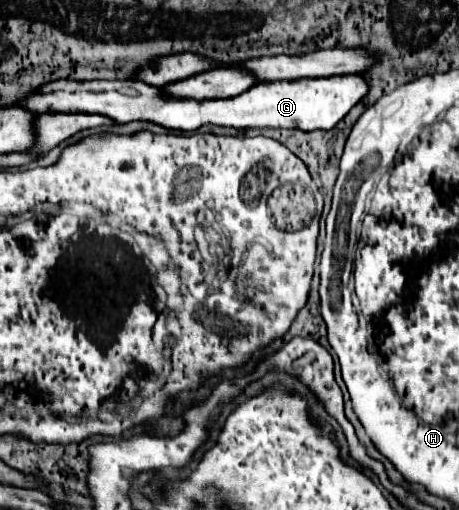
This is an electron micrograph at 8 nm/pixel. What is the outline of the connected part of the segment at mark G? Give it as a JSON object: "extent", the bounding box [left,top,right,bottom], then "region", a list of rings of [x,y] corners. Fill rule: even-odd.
{"extent":[21,74,369,132],"region":[[[343,74],[343,76],[327,76],[327,78],[297,78],[297,80],[283,80],[283,82],[261,82],[249,88],[245,94],[227,100],[187,100],[187,98],[171,98],[163,94],[157,86],[147,86],[141,80],[91,80],[91,82],[73,82],[73,80],[57,80],[49,82],[39,88],[37,94],[31,94],[27,100],[21,102],[23,108],[31,110],[33,114],[43,112],[83,112],[83,114],[103,114],[113,118],[115,122],[151,122],[169,130],[199,130],[201,126],[227,126],[227,128],[299,128],[303,132],[313,130],[331,130],[345,114],[367,96],[369,84],[359,74]]]}

